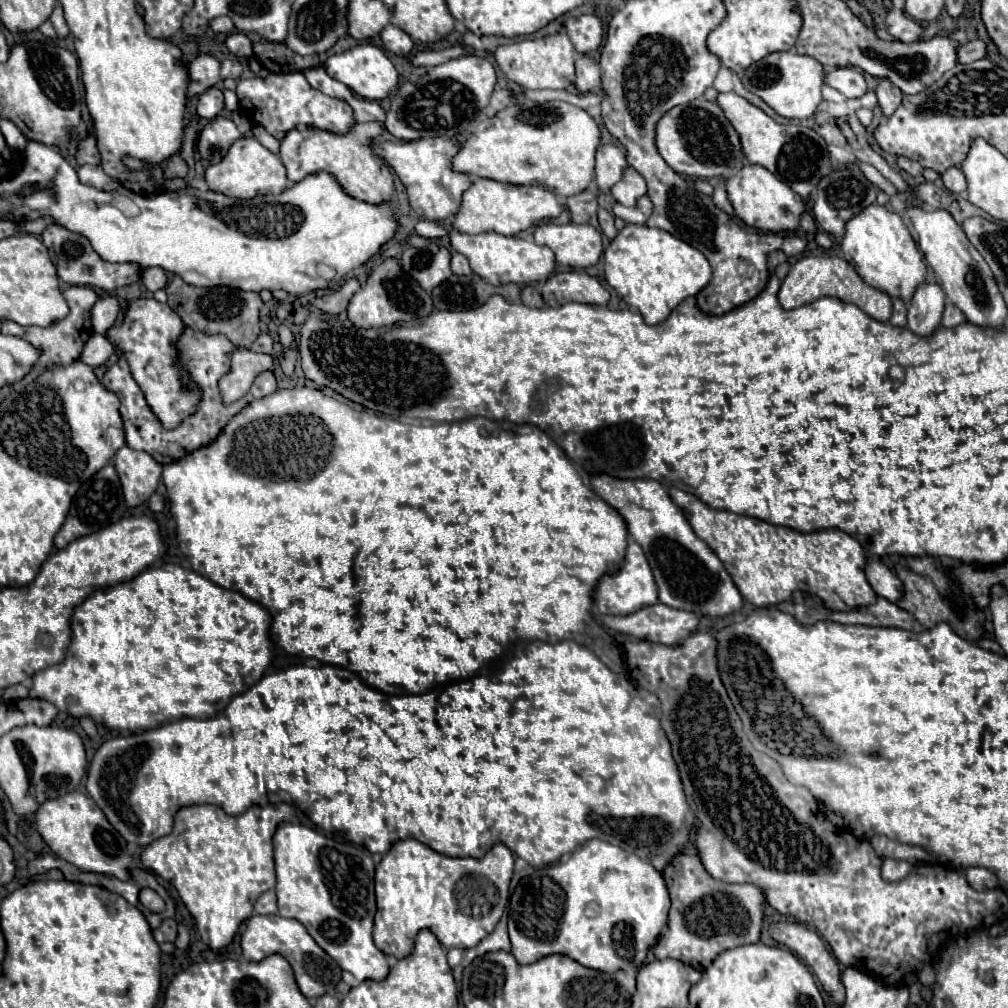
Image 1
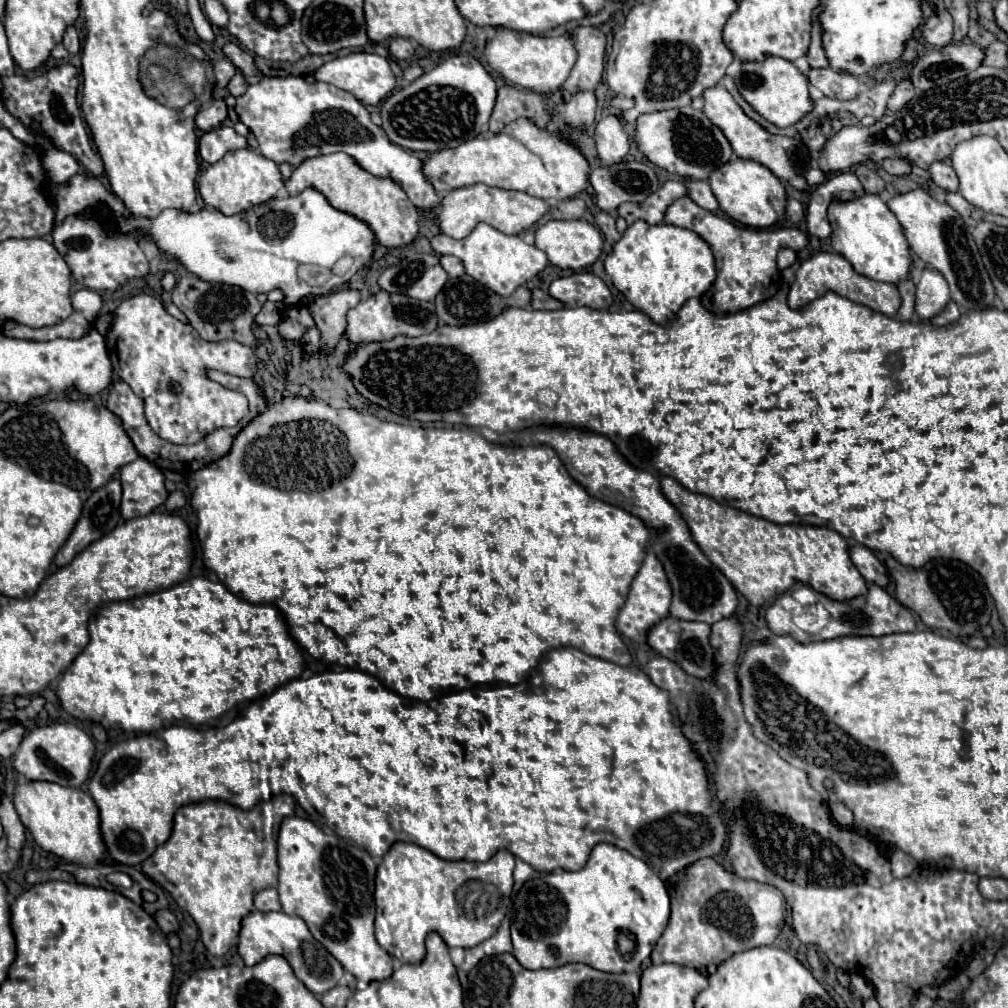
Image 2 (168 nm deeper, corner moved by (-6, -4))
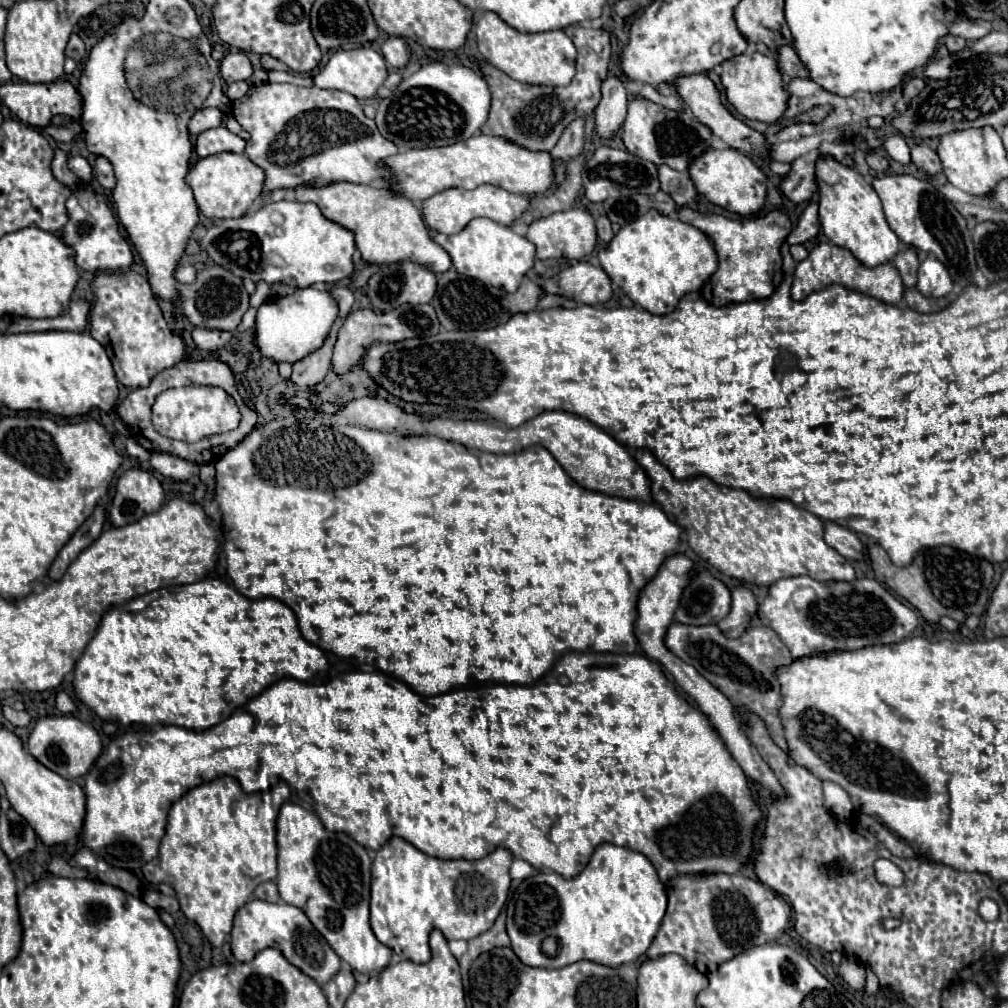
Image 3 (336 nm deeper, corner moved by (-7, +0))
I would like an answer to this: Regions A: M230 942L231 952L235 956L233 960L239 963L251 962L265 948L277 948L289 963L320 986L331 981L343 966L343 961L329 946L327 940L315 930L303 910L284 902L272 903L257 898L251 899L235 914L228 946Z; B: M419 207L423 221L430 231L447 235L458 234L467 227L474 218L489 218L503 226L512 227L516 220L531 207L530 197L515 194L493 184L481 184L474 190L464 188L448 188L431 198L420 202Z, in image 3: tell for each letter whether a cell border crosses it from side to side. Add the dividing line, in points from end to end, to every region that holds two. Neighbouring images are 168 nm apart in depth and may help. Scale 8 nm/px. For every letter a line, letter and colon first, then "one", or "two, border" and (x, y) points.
A: one
B: one

